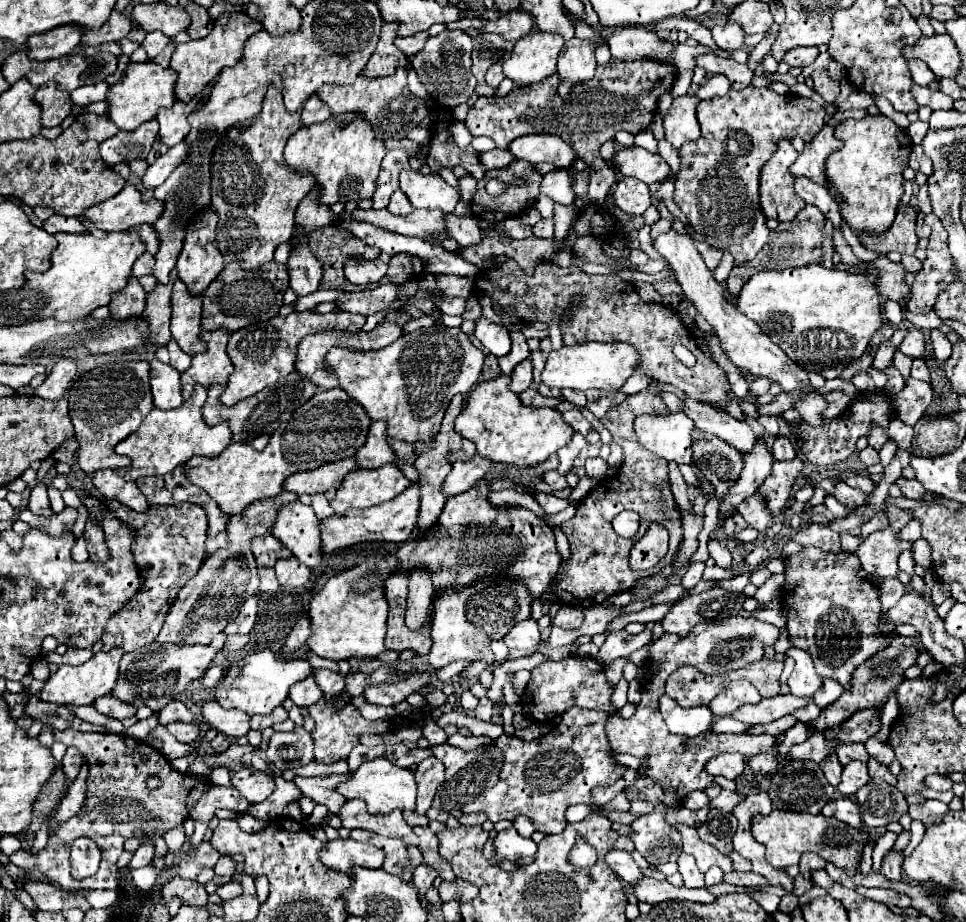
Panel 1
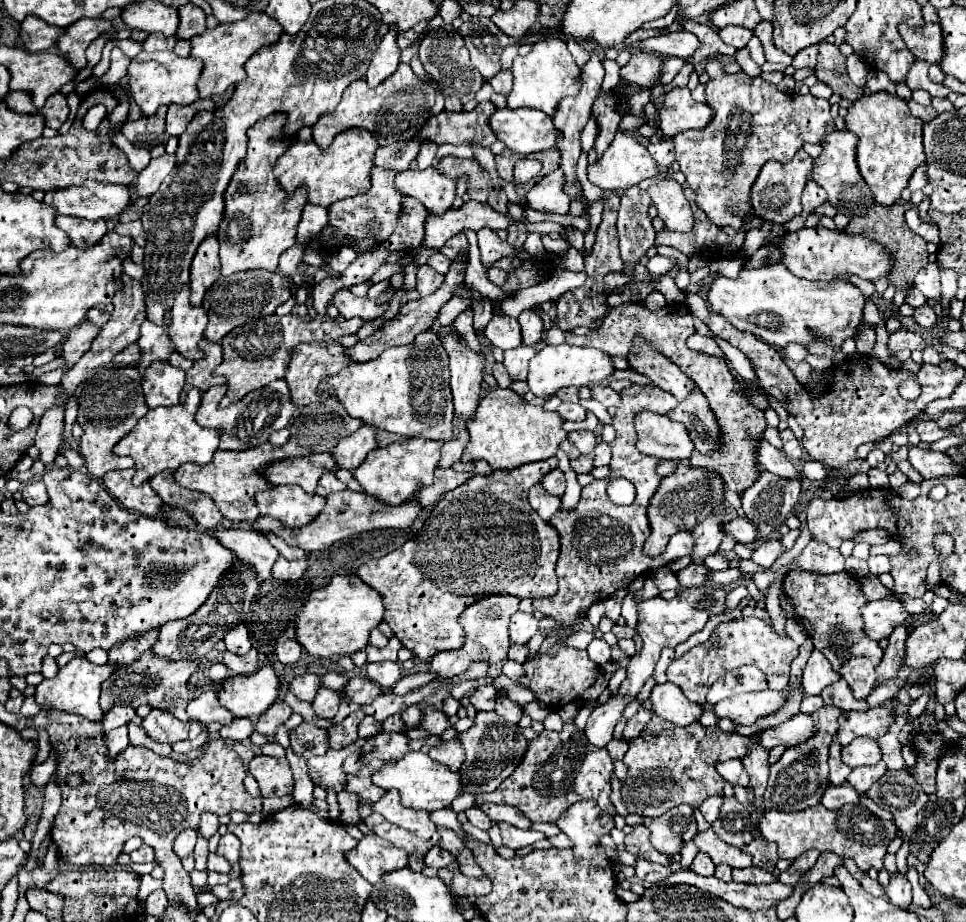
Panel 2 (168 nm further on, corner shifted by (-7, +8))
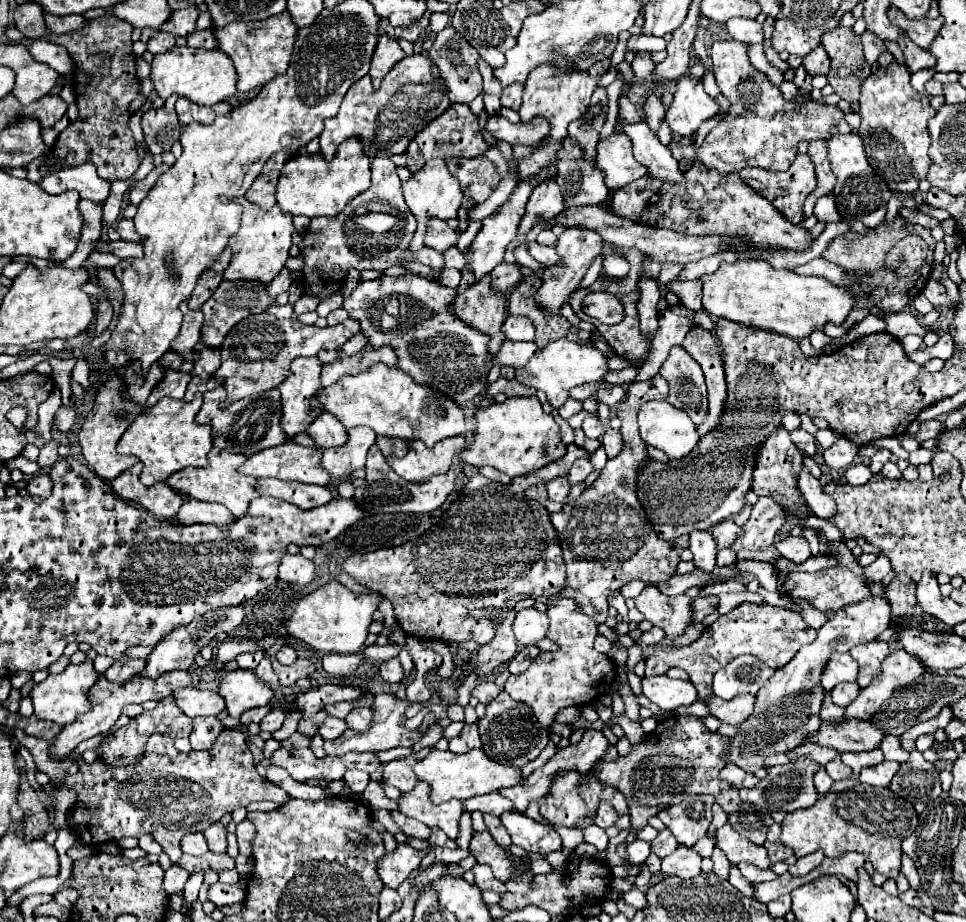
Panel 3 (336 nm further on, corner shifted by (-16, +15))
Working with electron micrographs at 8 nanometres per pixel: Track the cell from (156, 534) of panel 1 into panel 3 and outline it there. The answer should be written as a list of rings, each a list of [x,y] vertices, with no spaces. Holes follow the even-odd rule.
[[[122,656],[120,660],[116,660],[108,670],[106,670],[106,678],[110,682],[128,682],[132,674],[138,674],[144,670],[146,658],[132,658],[132,656]]]

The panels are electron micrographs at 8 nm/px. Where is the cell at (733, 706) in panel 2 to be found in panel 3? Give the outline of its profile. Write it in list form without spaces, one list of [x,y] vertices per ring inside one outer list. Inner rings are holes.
[[[748,694],[734,696],[732,700],[720,700],[720,698],[712,696],[708,700],[708,708],[710,708],[710,714],[716,716],[718,720],[738,726],[752,714],[754,700],[756,700],[756,696],[748,696]]]

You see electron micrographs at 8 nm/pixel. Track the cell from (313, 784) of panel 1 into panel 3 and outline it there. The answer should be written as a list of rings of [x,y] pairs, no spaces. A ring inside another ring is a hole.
[[[422,750],[422,752],[416,752],[416,754],[410,754],[408,758],[398,758],[398,760],[390,760],[384,764],[384,774],[382,774],[382,782],[388,784],[388,786],[394,786],[398,788],[400,792],[408,792],[408,788],[412,788],[416,784],[416,776],[414,772],[410,770],[410,766],[424,758],[430,750]]]

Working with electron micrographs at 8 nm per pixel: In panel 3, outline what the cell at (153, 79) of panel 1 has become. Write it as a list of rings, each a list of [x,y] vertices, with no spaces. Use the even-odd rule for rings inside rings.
[[[178,46],[168,52],[156,54],[152,60],[150,80],[154,82],[156,94],[166,100],[172,94],[184,96],[198,104],[216,104],[228,100],[236,92],[236,70],[232,60],[220,50],[204,50],[204,48],[190,48]]]

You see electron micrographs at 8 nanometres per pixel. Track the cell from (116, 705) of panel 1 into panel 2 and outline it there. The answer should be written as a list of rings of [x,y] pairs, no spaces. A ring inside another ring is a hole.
[[[113,707],[113,709],[105,715],[103,723],[109,725],[109,727],[119,727],[119,725],[125,725],[127,721],[131,721],[133,715],[135,715],[135,709],[133,709],[133,707]]]

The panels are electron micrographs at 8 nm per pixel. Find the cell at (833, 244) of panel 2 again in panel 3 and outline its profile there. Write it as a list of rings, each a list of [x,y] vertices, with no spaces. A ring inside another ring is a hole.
[[[694,164],[688,172],[684,172],[684,180],[680,184],[662,184],[660,188],[662,198],[658,204],[646,206],[646,210],[640,216],[640,222],[648,226],[658,226],[658,228],[668,228],[680,234],[698,234],[698,236],[720,236],[734,240],[738,238],[740,242],[746,242],[748,246],[756,248],[776,248],[776,250],[806,250],[810,244],[816,240],[808,228],[792,224],[790,220],[784,220],[768,200],[764,200],[760,194],[756,194],[752,188],[748,188],[738,174],[722,176],[716,170],[706,170],[702,164]]]

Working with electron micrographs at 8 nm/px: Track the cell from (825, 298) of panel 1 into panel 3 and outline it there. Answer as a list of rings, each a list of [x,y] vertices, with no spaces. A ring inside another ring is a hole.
[[[754,260],[754,262],[738,262],[738,264],[722,264],[714,274],[702,276],[702,306],[716,318],[728,318],[752,328],[770,330],[776,334],[784,334],[792,340],[808,338],[814,330],[824,330],[828,322],[842,326],[842,322],[848,318],[856,304],[856,294],[848,288],[840,288],[824,278],[818,276],[798,276],[792,270],[786,268],[772,268],[766,260]]]

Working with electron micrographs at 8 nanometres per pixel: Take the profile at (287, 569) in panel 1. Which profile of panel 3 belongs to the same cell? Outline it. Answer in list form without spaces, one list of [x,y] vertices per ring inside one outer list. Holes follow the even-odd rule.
[[[286,554],[278,568],[278,578],[294,586],[306,586],[314,580],[314,564],[302,554]]]

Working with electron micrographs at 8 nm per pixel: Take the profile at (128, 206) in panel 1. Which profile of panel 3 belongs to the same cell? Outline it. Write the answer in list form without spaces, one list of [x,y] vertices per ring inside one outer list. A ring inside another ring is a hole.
[[[92,162],[56,170],[52,176],[42,178],[40,188],[44,188],[48,194],[76,190],[82,200],[92,200],[98,204],[102,204],[110,194],[110,182],[98,176],[96,166]]]

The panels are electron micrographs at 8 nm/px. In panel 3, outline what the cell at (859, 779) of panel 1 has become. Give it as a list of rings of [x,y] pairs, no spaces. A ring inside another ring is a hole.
[[[884,760],[884,762],[876,764],[876,766],[864,768],[860,772],[860,778],[858,780],[864,782],[864,784],[870,784],[870,786],[888,786],[890,780],[892,780],[892,776],[898,772],[898,768],[900,768],[898,762]]]

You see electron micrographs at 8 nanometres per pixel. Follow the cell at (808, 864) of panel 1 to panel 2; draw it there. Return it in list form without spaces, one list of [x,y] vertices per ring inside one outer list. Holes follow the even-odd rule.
[[[805,851],[799,859],[795,859],[795,861],[791,863],[791,867],[789,867],[787,871],[781,873],[779,881],[785,883],[785,885],[797,885],[797,881],[815,865],[817,857],[819,857],[817,851]]]

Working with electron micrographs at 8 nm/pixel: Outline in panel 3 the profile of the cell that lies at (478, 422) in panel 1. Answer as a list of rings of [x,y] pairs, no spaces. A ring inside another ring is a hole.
[[[536,396],[506,398],[502,404],[490,404],[476,412],[476,438],[462,452],[462,460],[470,466],[492,466],[510,478],[534,472],[564,456],[566,444],[560,438],[560,426],[542,410]]]

